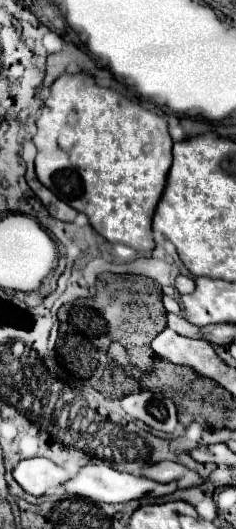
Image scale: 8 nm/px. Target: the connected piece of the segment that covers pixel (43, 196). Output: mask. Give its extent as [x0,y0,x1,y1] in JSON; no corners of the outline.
[26,155,78,221]

